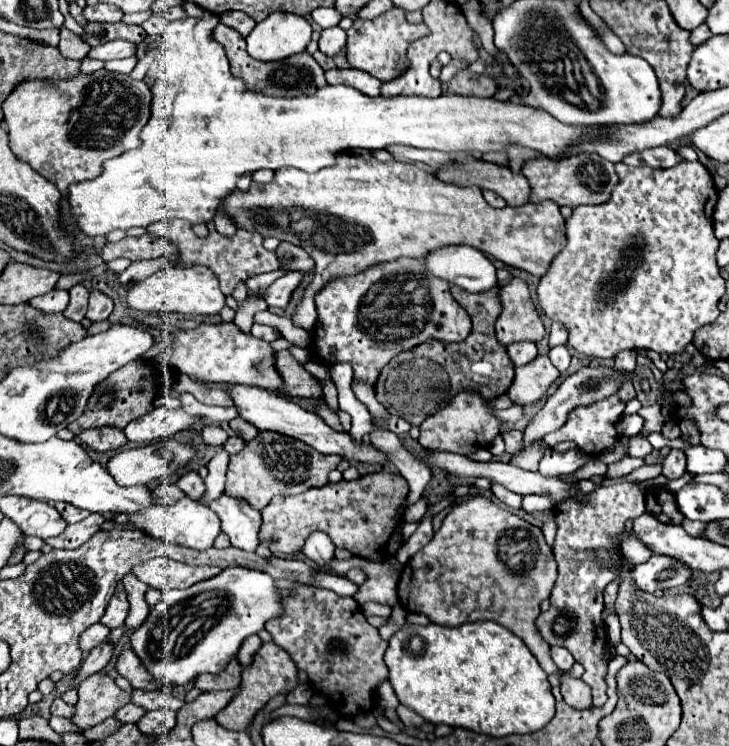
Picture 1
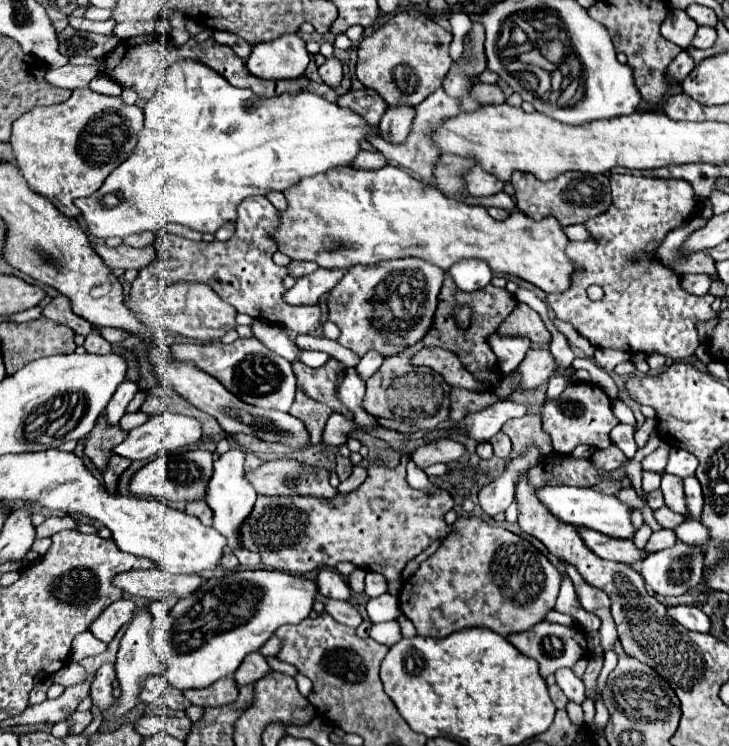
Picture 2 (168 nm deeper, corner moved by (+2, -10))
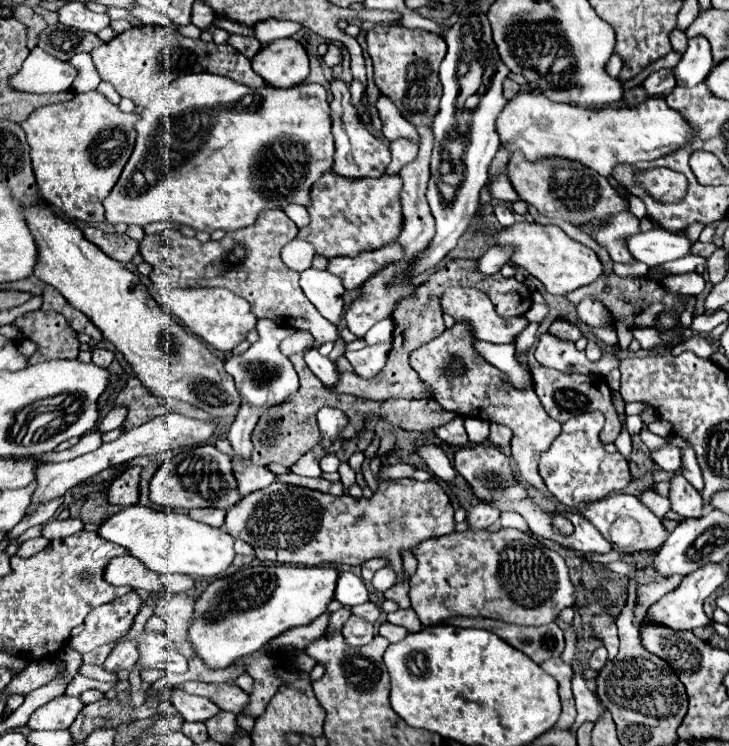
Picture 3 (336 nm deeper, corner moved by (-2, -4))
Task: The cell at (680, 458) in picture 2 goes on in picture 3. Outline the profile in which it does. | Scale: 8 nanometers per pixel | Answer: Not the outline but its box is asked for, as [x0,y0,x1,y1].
[648,446,680,472]

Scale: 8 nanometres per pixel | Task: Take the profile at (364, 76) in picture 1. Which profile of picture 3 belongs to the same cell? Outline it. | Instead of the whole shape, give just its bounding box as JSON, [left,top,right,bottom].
[376,96,420,144]

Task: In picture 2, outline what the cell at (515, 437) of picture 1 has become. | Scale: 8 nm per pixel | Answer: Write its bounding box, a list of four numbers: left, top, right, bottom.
[490,432,512,460]

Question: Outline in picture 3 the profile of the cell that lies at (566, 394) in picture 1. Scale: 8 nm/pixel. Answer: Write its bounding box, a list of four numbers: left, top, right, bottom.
[466,504,500,532]

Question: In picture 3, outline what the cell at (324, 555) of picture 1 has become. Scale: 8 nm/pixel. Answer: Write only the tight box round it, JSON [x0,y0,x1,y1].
[336,572,368,608]

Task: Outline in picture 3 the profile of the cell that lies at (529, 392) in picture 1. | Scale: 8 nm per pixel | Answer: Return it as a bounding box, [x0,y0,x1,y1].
[534,332,620,376]

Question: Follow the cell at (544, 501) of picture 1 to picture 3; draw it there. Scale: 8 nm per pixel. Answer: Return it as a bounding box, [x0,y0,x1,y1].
[500,514,530,532]

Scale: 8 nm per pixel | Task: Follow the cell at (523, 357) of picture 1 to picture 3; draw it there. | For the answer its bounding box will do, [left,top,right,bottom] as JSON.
[440,288,528,344]

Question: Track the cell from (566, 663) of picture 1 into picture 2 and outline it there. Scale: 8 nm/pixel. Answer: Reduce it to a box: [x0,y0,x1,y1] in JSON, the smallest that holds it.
[554,668,586,704]

